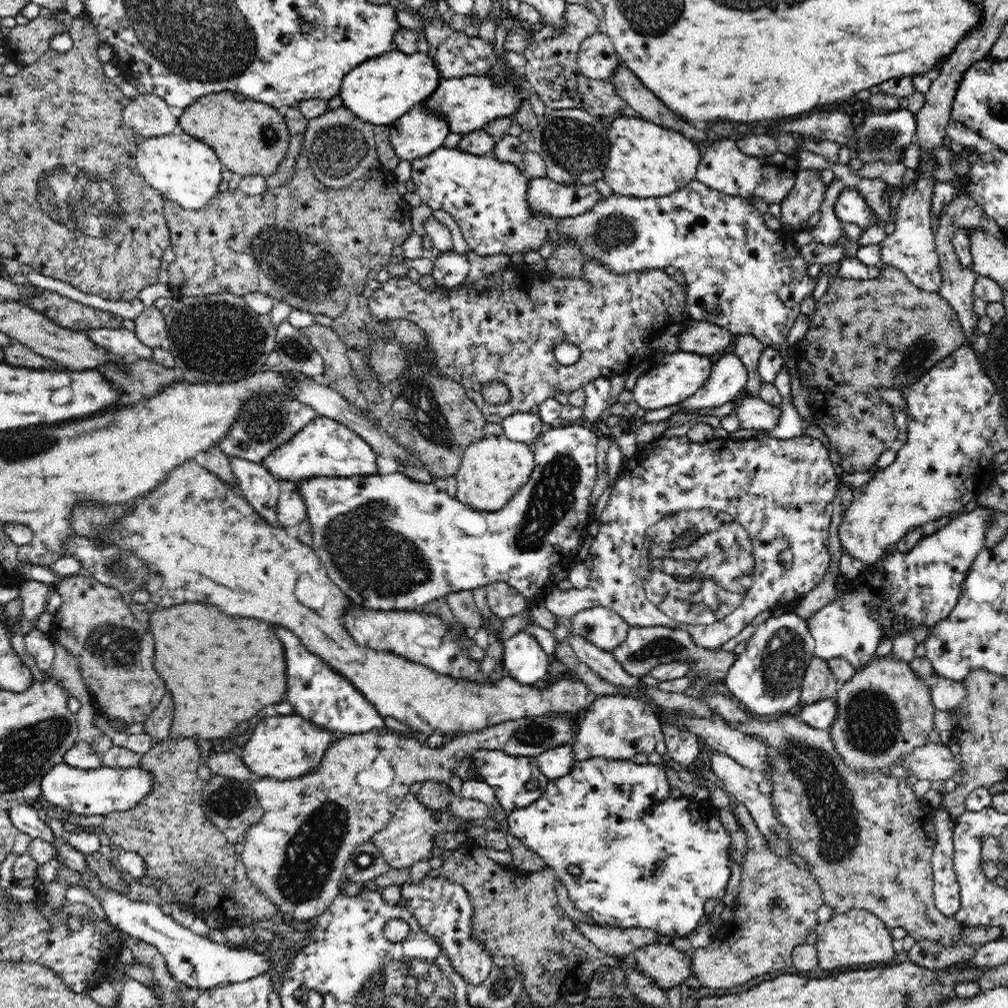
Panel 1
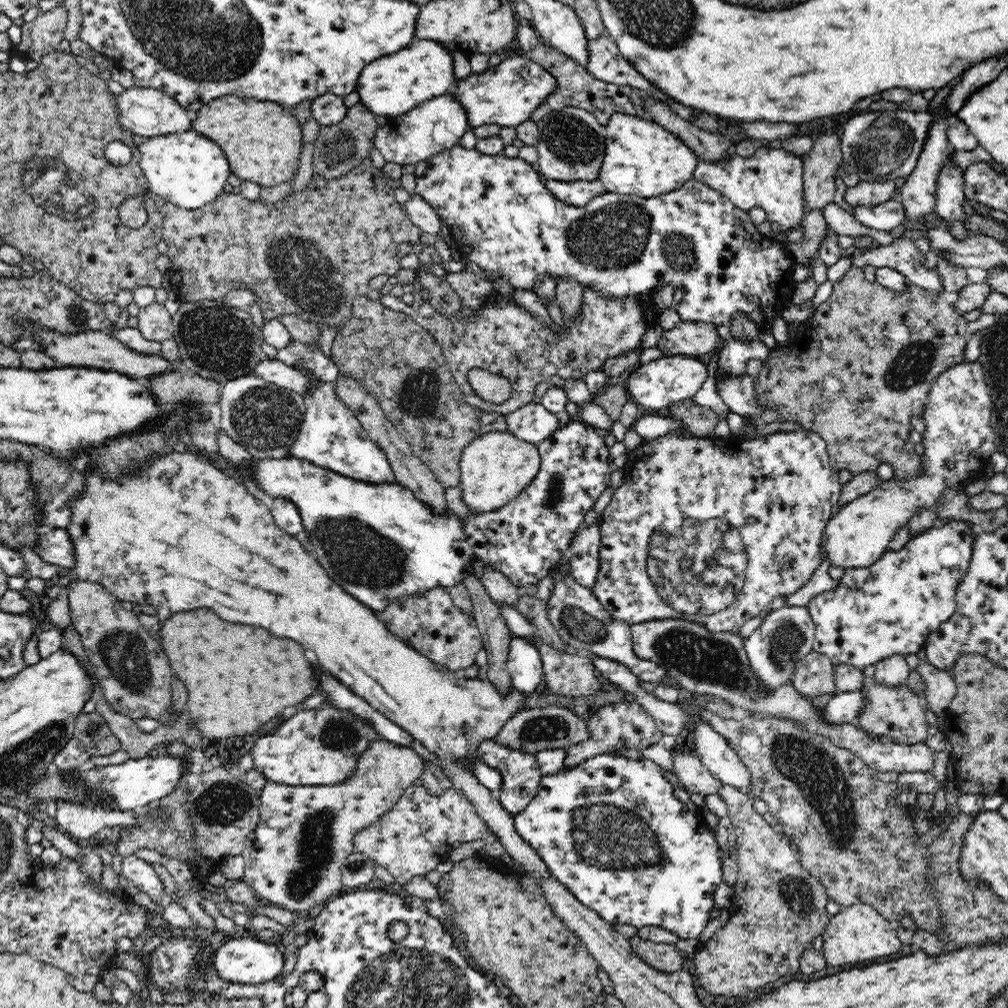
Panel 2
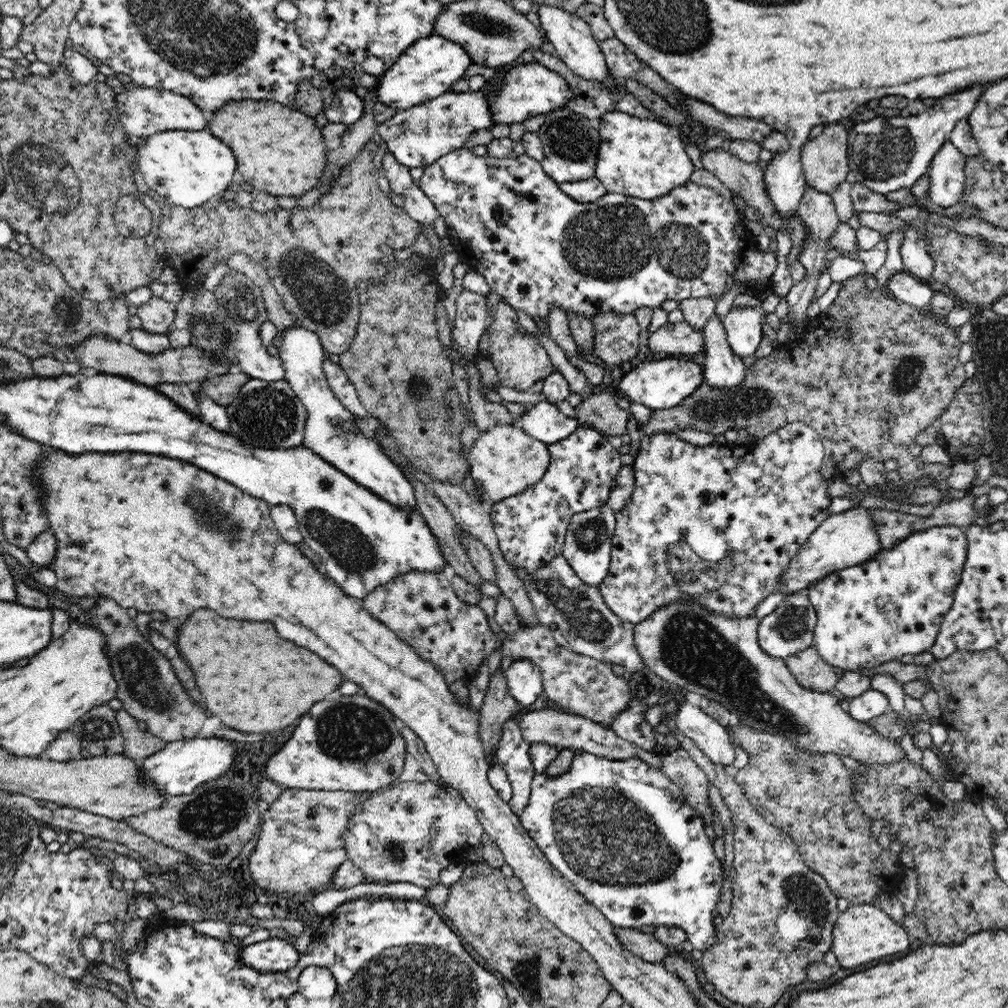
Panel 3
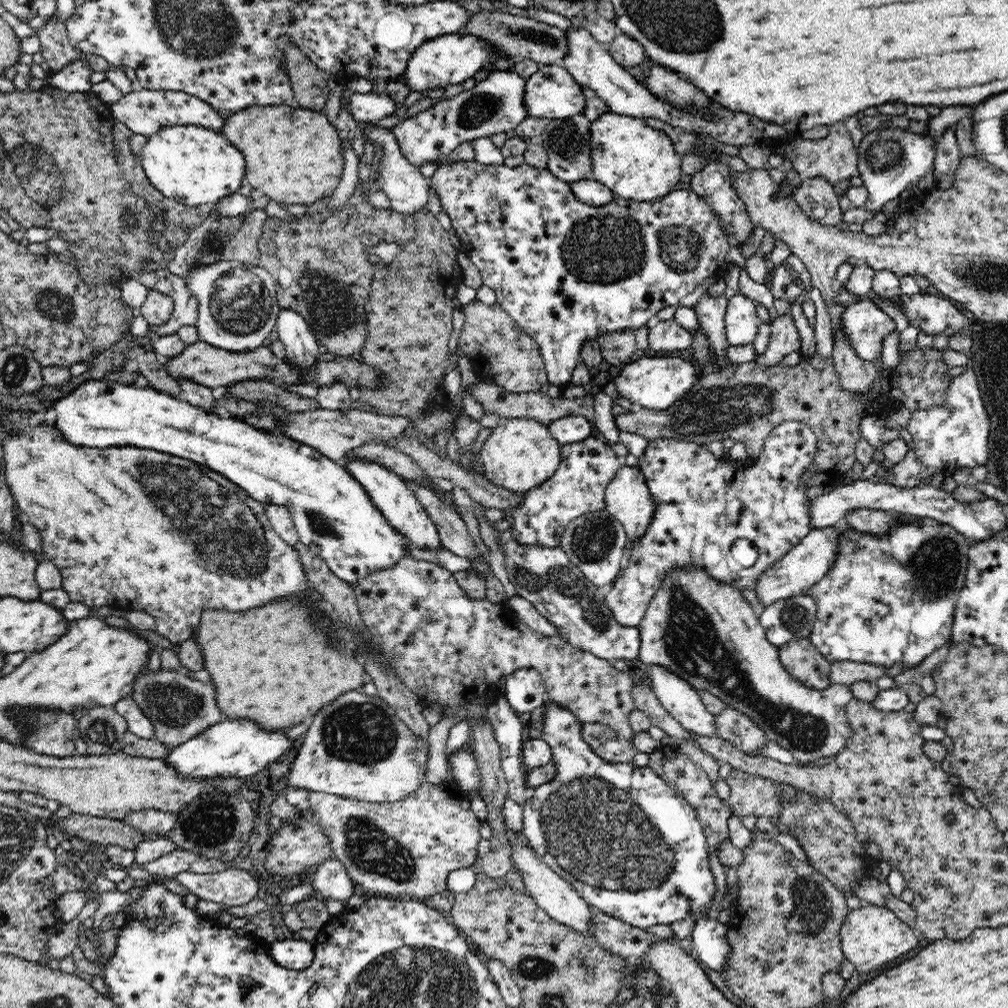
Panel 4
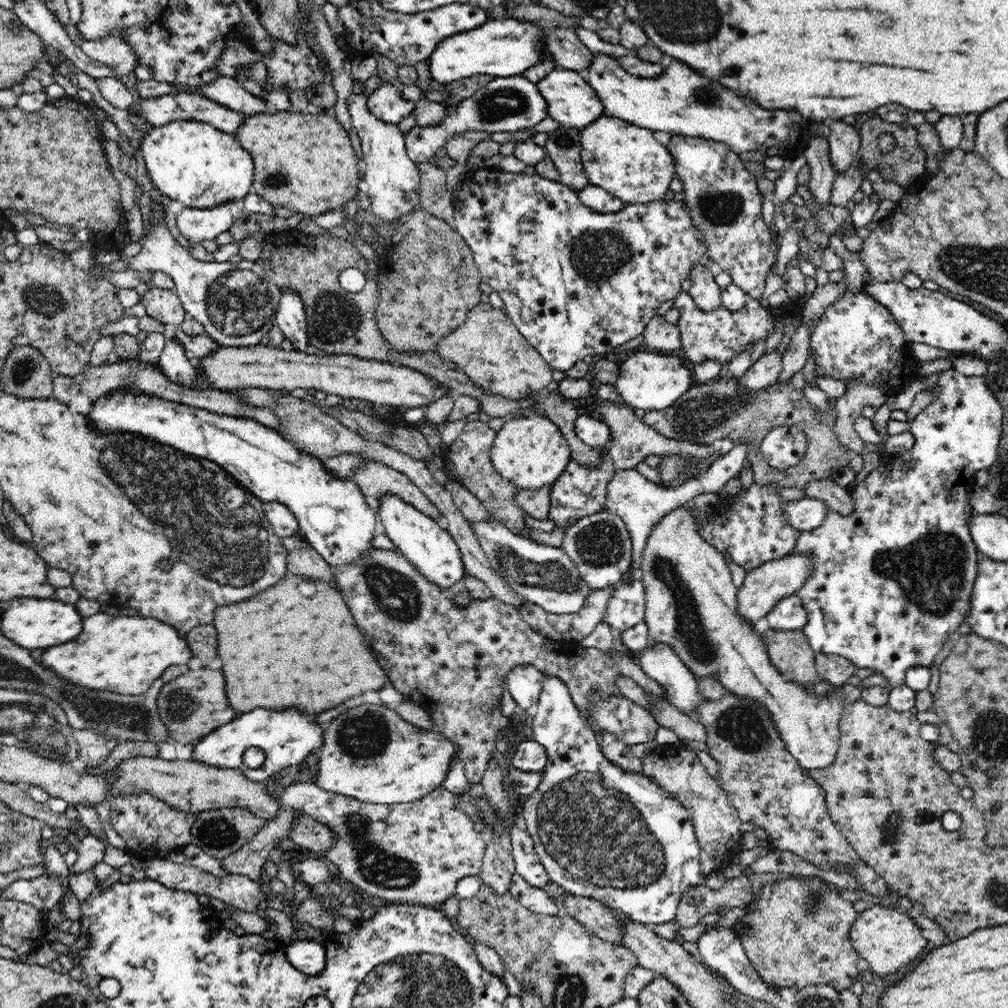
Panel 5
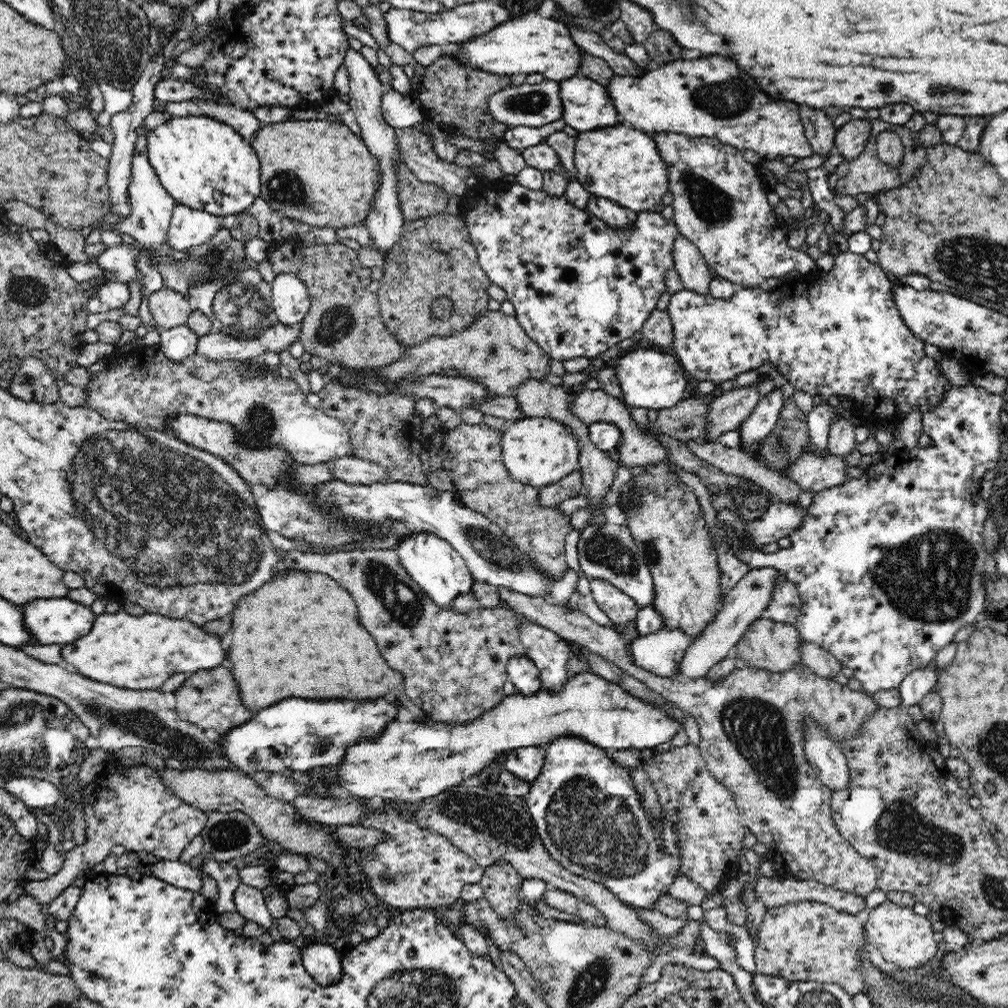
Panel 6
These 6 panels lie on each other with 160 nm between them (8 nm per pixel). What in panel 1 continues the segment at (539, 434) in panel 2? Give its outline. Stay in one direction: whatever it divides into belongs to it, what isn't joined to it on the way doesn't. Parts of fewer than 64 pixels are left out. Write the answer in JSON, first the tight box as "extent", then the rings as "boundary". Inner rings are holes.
{"extent":[501,411,546,445],"boundary":[[[531,411],[516,412],[512,416],[504,418],[501,424],[506,437],[514,442],[529,445],[546,429],[544,423],[542,423],[542,418]]]}

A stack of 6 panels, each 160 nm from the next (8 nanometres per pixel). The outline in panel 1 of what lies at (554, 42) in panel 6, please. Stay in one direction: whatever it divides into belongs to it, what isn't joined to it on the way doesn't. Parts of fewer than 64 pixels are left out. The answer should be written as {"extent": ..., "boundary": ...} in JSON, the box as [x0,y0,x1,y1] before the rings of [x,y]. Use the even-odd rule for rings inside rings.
{"extent":[339,48,440,125],"boundary":[[[395,48],[348,72],[341,82],[339,95],[342,106],[351,110],[360,120],[373,125],[390,125],[427,99],[435,91],[440,79],[440,73],[426,53],[418,51],[408,55]]]}

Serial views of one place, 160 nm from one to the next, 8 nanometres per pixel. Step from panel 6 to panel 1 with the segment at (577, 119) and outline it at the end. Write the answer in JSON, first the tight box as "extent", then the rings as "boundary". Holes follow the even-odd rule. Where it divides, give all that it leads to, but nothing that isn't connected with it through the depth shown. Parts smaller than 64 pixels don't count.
{"extent":[421,68,530,135],"boundary":[[[512,68],[512,70],[508,70],[508,82],[504,82],[504,84],[495,82],[489,74],[482,74],[482,76],[470,74],[470,76],[460,78],[440,79],[435,91],[421,104],[426,110],[443,116],[448,123],[450,133],[456,132],[456,134],[465,135],[483,129],[495,118],[513,116],[520,106],[521,100],[530,93],[527,88],[522,86],[525,82],[523,76],[524,73],[517,73]]]}

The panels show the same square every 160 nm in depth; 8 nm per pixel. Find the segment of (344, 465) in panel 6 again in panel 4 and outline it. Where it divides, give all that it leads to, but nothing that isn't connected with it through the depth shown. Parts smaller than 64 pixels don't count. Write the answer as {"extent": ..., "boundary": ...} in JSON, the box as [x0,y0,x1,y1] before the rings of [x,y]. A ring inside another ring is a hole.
{"extent":[404,480,480,560],"boundary":[[[405,480],[404,483],[414,491],[416,498],[427,510],[429,517],[438,529],[441,544],[451,550],[456,556],[462,556],[470,560],[478,560],[480,551],[474,545],[474,539],[468,533],[464,520],[460,519],[458,513],[446,505],[434,491],[428,487],[422,487],[417,482]]]}

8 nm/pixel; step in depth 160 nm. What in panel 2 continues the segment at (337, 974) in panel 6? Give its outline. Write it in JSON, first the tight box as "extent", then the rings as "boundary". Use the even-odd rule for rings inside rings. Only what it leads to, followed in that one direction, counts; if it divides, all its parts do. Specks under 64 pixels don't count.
{"extent":[211,932,285,984],"boundary":[[[248,932],[237,939],[228,938],[222,946],[213,952],[211,961],[217,975],[226,982],[262,984],[276,978],[280,974],[285,958],[272,942],[261,941]]]}

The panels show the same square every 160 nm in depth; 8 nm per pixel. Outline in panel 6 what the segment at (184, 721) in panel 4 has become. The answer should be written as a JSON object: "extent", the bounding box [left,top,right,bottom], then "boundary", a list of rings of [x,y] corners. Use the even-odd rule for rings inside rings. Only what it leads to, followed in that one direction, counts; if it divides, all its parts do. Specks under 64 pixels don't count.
{"extent":[173,666,252,735],"boundary":[[[218,666],[212,670],[200,670],[188,675],[182,688],[173,694],[176,699],[176,711],[186,712],[188,721],[204,730],[214,728],[224,735],[232,727],[244,724],[252,718],[252,712],[248,714],[242,706],[232,672],[226,670],[224,666]]]}

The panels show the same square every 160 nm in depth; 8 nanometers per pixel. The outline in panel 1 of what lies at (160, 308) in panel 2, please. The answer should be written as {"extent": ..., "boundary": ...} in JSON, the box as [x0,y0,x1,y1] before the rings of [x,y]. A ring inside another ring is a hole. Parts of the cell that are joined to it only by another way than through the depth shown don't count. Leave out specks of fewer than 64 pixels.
{"extent":[135,307,168,348],"boundary":[[[146,307],[135,318],[135,333],[138,340],[150,348],[165,346],[168,333],[166,318],[156,307]]]}

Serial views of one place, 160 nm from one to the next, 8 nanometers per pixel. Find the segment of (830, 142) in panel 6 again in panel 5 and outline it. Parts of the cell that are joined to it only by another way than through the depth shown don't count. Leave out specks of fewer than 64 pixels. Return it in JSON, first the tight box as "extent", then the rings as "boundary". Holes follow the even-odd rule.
{"extent":[801,136,839,204],"boundary":[[[812,136],[806,144],[801,154],[806,158],[811,171],[807,190],[819,204],[830,204],[831,191],[839,173],[832,167],[827,138]]]}

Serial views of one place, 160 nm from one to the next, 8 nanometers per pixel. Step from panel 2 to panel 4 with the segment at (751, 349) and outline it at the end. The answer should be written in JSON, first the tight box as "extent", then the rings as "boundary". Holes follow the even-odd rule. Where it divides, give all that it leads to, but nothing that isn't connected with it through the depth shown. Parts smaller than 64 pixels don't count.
{"extent":[725,294,761,345],"boundary":[[[740,294],[728,300],[725,314],[725,333],[730,345],[750,344],[758,334],[761,323],[756,303]]]}

